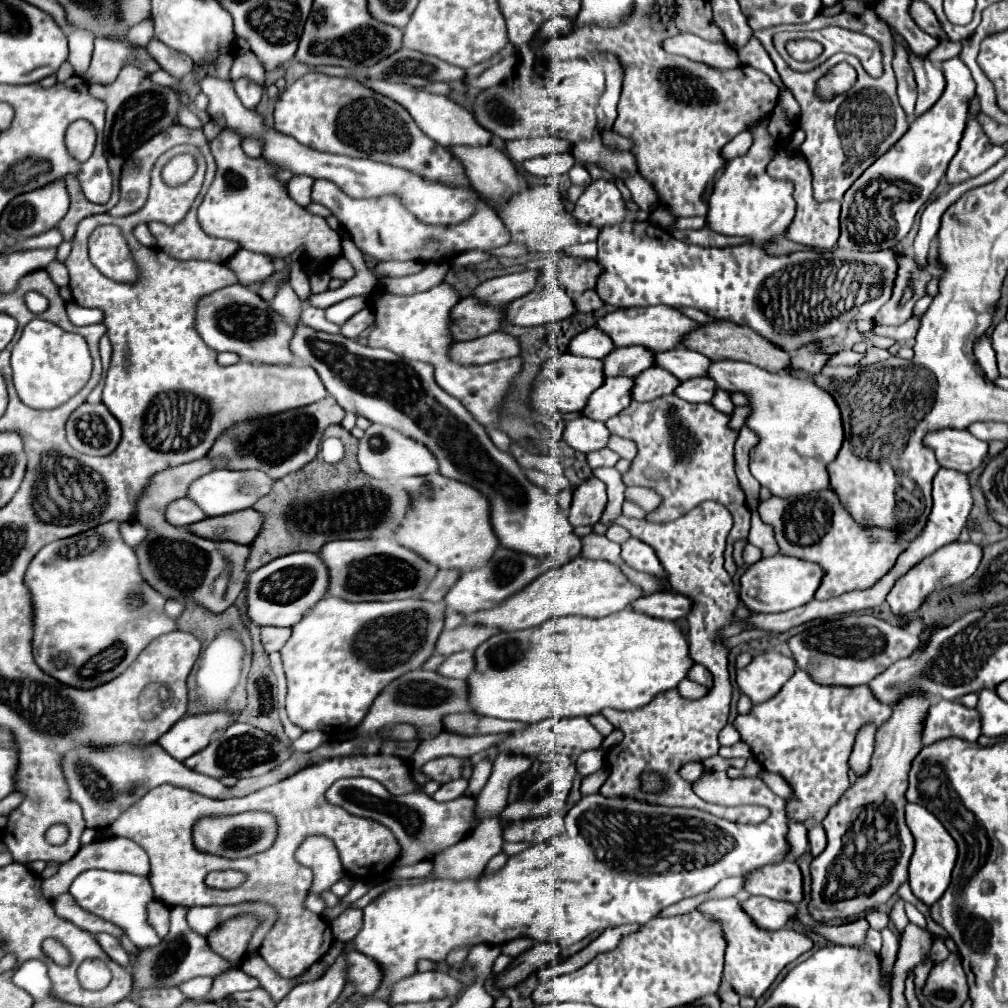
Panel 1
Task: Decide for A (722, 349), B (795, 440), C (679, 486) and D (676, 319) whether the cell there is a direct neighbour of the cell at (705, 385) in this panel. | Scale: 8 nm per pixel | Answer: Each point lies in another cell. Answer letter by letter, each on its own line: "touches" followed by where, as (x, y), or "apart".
A: apart
B: touches (712, 380)
C: touches (689, 401)
D: apart

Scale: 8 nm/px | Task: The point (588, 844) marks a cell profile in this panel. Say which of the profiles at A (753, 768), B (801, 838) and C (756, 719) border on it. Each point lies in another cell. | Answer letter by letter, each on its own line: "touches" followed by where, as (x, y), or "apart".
A: touches (739, 776)
B: touches (788, 839)
C: touches (786, 811)

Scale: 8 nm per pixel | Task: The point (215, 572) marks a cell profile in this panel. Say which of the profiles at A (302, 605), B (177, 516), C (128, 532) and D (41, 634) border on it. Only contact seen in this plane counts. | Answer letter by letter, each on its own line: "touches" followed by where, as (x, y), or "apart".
A: touches (244, 581)
B: touches (166, 519)
C: touches (144, 528)
D: touches (145, 579)

